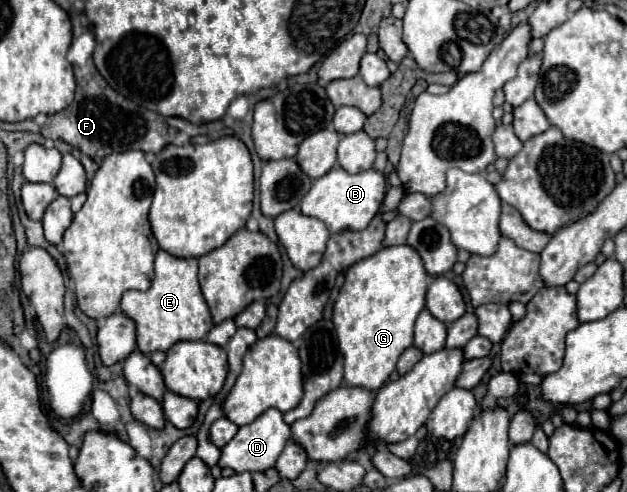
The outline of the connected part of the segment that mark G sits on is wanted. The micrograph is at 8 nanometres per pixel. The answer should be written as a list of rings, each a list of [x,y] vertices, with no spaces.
[[[385,246],[377,254],[353,264],[345,274],[345,284],[339,290],[333,308],[333,324],[337,330],[339,350],[345,356],[345,382],[349,386],[361,386],[367,390],[379,390],[389,374],[395,370],[399,354],[413,344],[413,324],[419,312],[425,308],[425,292],[429,286],[429,274],[423,270],[423,260],[411,246]]]

